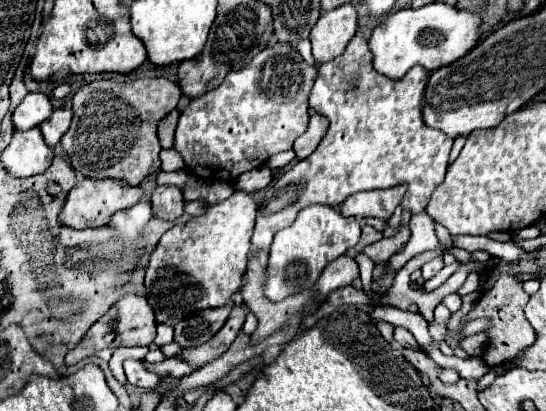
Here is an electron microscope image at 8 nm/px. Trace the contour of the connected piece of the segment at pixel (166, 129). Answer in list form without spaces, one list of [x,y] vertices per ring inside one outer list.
[[[173,110],[169,112],[165,118],[159,120],[159,128],[157,128],[157,136],[163,148],[173,148],[173,134],[175,134],[175,126],[179,120],[179,112]]]

